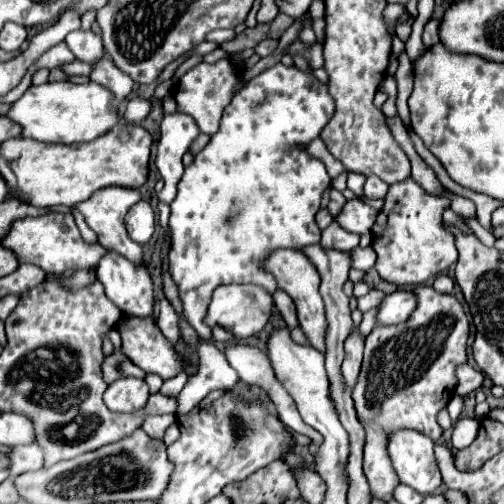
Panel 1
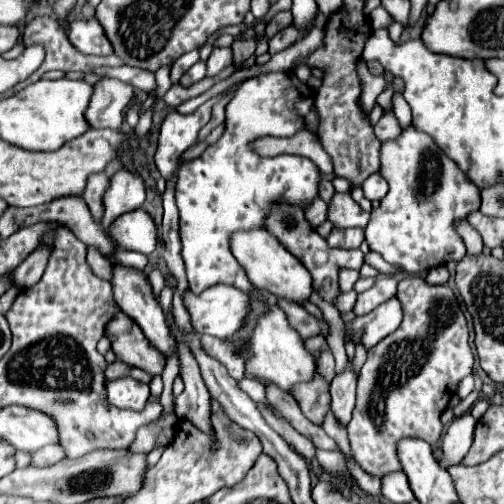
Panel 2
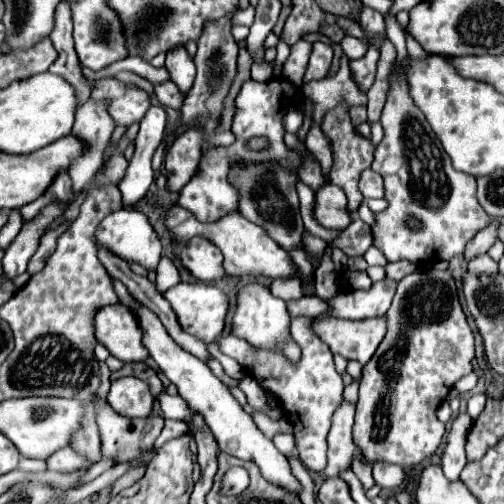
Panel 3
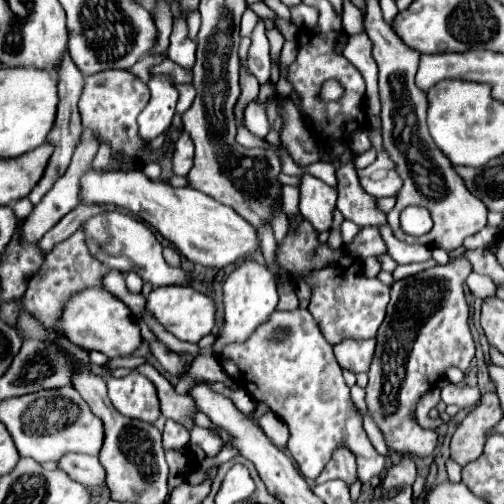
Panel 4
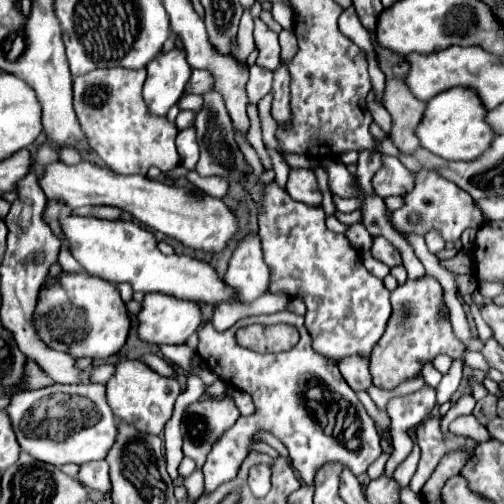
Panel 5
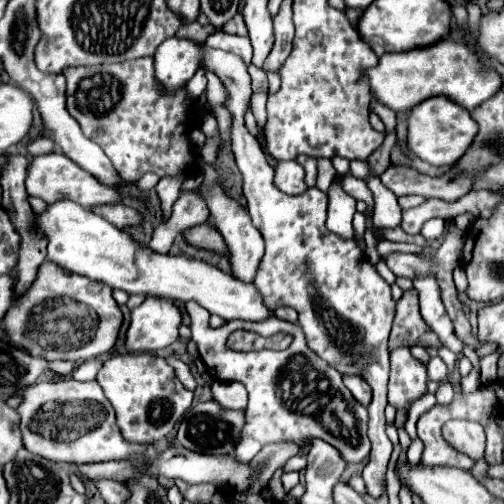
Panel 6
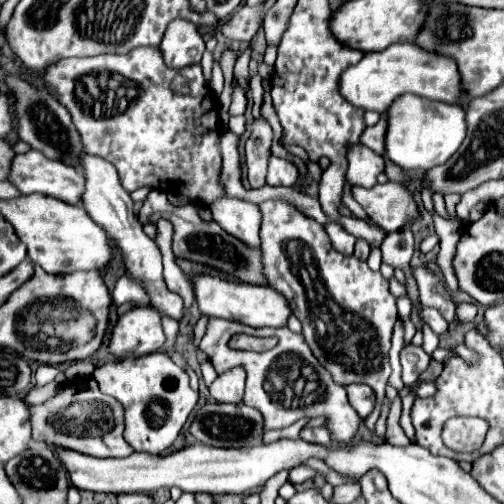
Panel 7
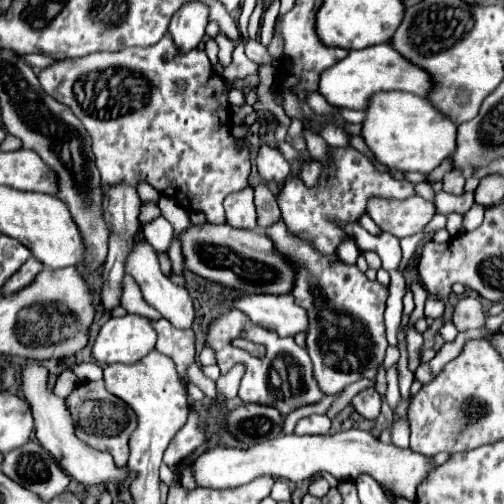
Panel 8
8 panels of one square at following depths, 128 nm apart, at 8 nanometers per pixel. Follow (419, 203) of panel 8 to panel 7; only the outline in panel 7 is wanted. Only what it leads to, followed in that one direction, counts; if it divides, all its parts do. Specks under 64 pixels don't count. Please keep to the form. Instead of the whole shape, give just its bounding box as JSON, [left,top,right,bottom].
[352,182,418,232]

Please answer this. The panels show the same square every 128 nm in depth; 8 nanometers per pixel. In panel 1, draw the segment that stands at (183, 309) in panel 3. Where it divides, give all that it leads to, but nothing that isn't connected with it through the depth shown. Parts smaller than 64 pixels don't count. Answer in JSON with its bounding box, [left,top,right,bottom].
[206,284,274,338]

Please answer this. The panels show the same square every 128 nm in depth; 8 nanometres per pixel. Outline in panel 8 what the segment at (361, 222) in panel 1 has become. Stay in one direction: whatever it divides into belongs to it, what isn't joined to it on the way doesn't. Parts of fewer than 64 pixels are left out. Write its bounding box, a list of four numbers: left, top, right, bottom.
[258,146,290,182]

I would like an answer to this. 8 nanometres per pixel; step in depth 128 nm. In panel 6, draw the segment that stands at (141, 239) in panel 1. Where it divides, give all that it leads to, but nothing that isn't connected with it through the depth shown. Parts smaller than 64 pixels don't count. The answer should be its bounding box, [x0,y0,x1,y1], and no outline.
[36,200,272,322]

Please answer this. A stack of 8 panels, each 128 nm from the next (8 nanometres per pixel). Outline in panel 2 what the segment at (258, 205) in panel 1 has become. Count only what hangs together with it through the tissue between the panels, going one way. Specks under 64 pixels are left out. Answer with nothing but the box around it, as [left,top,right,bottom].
[176,72,322,294]

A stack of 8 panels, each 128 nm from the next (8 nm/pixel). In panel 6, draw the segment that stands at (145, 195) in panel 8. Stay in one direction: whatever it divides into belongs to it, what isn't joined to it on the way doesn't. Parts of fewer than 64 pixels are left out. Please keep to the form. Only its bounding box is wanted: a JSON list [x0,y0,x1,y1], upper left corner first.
[92,204,226,252]

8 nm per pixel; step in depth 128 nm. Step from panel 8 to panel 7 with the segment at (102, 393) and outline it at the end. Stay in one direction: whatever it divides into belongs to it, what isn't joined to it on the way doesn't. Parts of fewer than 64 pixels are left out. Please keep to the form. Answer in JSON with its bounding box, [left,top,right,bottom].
[30,378,134,458]

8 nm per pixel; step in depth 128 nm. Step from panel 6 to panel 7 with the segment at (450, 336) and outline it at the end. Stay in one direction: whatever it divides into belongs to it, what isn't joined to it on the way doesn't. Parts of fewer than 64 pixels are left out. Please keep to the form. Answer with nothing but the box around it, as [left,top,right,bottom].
[422,308,448,336]

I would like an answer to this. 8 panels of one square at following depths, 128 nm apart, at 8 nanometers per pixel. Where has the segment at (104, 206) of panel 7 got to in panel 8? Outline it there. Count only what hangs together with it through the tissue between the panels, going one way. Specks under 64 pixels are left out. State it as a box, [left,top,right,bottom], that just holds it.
[124,236,194,328]

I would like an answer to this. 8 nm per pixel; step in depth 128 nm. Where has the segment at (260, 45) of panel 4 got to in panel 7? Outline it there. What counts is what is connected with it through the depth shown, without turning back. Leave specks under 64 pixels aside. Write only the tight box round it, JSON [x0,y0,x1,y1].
[246,118,274,188]

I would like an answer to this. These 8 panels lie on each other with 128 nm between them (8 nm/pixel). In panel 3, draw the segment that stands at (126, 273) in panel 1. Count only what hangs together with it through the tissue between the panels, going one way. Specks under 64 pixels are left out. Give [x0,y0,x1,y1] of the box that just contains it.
[134,304,300,494]

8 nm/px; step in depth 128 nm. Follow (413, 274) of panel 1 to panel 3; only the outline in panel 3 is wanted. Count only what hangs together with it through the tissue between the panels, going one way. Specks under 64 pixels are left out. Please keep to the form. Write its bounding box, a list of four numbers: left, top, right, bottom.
[372,70,490,266]

